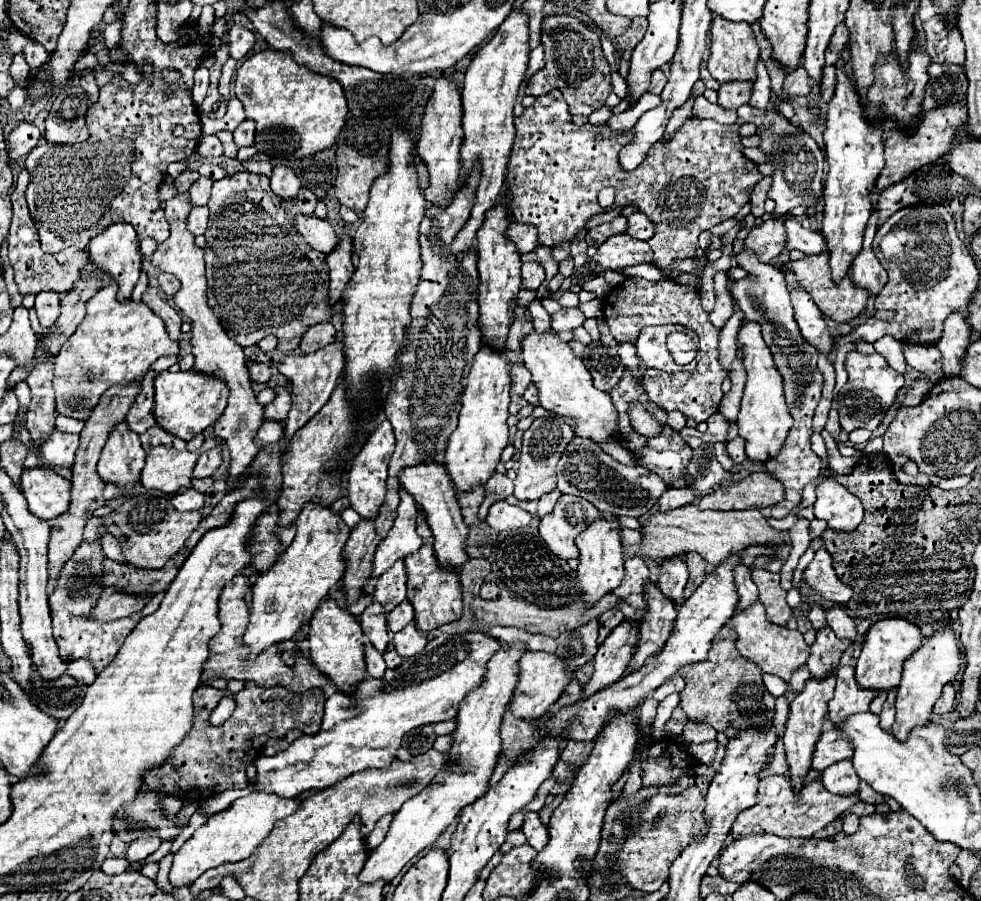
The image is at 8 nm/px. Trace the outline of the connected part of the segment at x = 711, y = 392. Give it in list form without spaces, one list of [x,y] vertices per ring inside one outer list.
[[[711,349],[711,351],[703,351],[703,357],[693,371],[667,375],[657,369],[647,369],[643,375],[643,387],[649,399],[661,405],[665,411],[681,411],[685,417],[693,417],[699,423],[699,421],[707,421],[719,409],[719,403],[723,397],[721,383],[725,381],[725,377],[727,377],[727,371],[719,363],[717,349]]]

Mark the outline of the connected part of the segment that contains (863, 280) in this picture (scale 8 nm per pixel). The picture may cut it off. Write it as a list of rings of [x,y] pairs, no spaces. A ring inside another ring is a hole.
[[[873,211],[867,229],[865,229],[865,241],[863,241],[863,251],[855,257],[855,263],[851,267],[851,279],[857,287],[865,289],[869,295],[877,297],[883,289],[883,285],[887,283],[887,271],[883,269],[883,265],[877,261],[873,249],[871,249],[871,241],[875,237],[877,231],[877,215]]]

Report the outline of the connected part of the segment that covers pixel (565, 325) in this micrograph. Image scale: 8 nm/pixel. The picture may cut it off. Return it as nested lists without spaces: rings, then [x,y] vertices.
[[[561,307],[559,311],[555,311],[551,315],[551,327],[553,331],[571,331],[571,329],[577,329],[581,327],[585,321],[585,315],[579,311],[579,307],[571,307],[571,309],[565,309]]]

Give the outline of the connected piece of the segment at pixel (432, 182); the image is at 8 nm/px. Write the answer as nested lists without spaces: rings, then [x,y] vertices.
[[[445,77],[435,81],[435,91],[425,107],[423,115],[423,127],[421,127],[421,139],[417,143],[417,155],[423,159],[423,163],[429,169],[429,187],[423,191],[423,197],[429,205],[447,207],[453,199],[453,193],[459,187],[459,175],[461,175],[461,159],[459,149],[463,143],[463,131],[461,131],[461,95],[457,91],[457,85]]]

